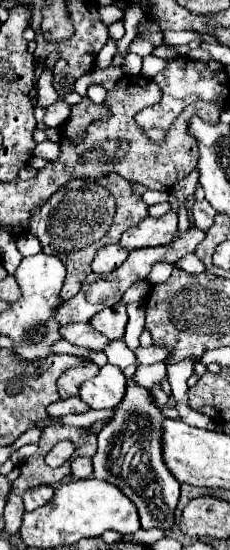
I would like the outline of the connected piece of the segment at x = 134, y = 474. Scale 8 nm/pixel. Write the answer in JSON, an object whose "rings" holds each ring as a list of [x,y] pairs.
{"rings":[[[127,381],[127,391],[117,407],[117,413],[97,435],[99,449],[93,457],[93,473],[97,479],[111,481],[111,485],[123,489],[123,493],[127,493],[127,497],[135,501],[143,529],[161,527],[169,531],[173,527],[173,513],[179,501],[181,483],[175,481],[175,477],[171,477],[171,471],[163,461],[163,441],[159,441],[159,425],[163,425],[165,419],[167,417],[161,413],[161,405],[155,403],[151,389],[137,385],[135,381]]]}

